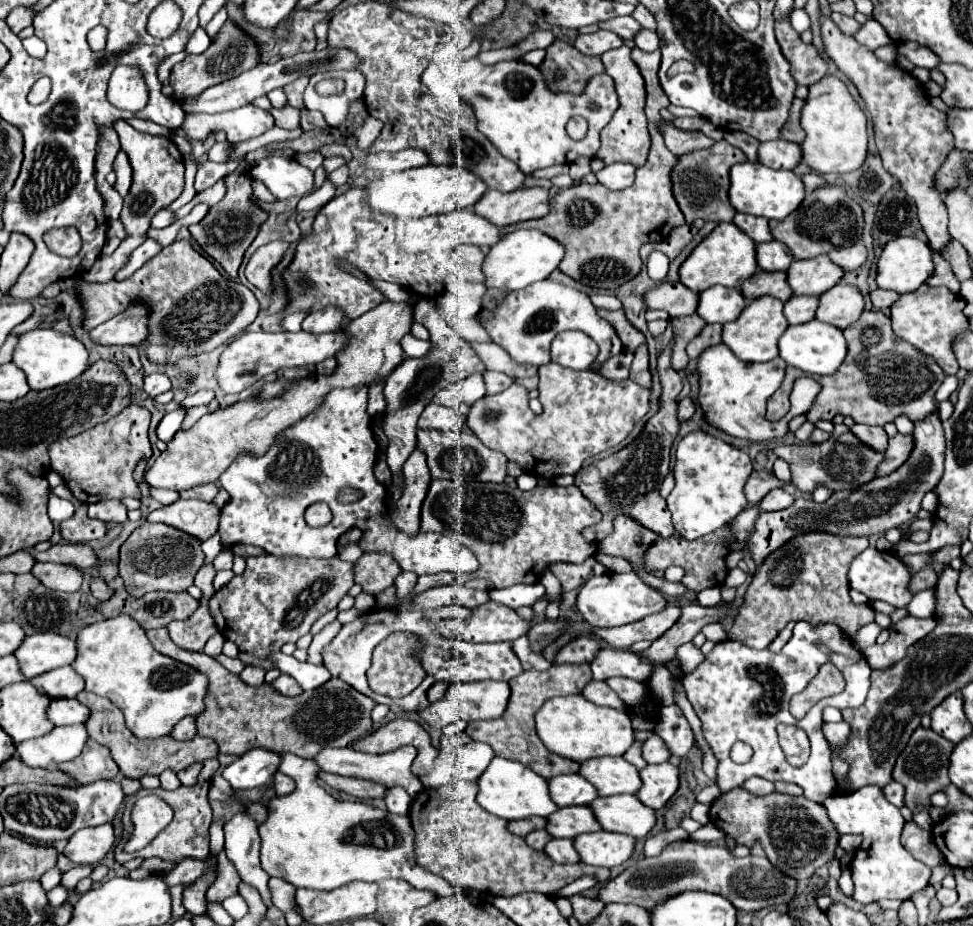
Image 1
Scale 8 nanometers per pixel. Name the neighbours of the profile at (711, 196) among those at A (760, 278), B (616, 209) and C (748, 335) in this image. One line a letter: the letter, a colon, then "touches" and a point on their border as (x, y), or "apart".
A: apart
B: touches (673, 194)
C: apart

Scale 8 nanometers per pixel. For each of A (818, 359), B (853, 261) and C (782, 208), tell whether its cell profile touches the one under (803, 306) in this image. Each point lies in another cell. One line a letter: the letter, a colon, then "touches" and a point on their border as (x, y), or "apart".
A: touches (803, 322)
B: apart
C: apart

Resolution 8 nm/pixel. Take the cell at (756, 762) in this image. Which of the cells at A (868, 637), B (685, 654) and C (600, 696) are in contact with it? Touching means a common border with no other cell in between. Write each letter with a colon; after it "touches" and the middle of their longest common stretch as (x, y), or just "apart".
A: touches (855, 645)
B: touches (696, 669)
C: apart

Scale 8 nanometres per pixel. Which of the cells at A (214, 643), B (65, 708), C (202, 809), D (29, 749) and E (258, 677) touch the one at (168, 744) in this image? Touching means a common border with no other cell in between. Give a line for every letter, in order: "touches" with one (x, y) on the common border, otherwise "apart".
A: apart
B: touches (85, 705)
C: touches (209, 758)
D: touches (87, 730)
E: apart

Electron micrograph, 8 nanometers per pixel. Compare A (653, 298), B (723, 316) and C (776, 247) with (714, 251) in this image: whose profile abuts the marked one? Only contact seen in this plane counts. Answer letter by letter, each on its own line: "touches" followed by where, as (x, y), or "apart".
A: touches (688, 288)
B: touches (721, 285)
C: touches (756, 257)

